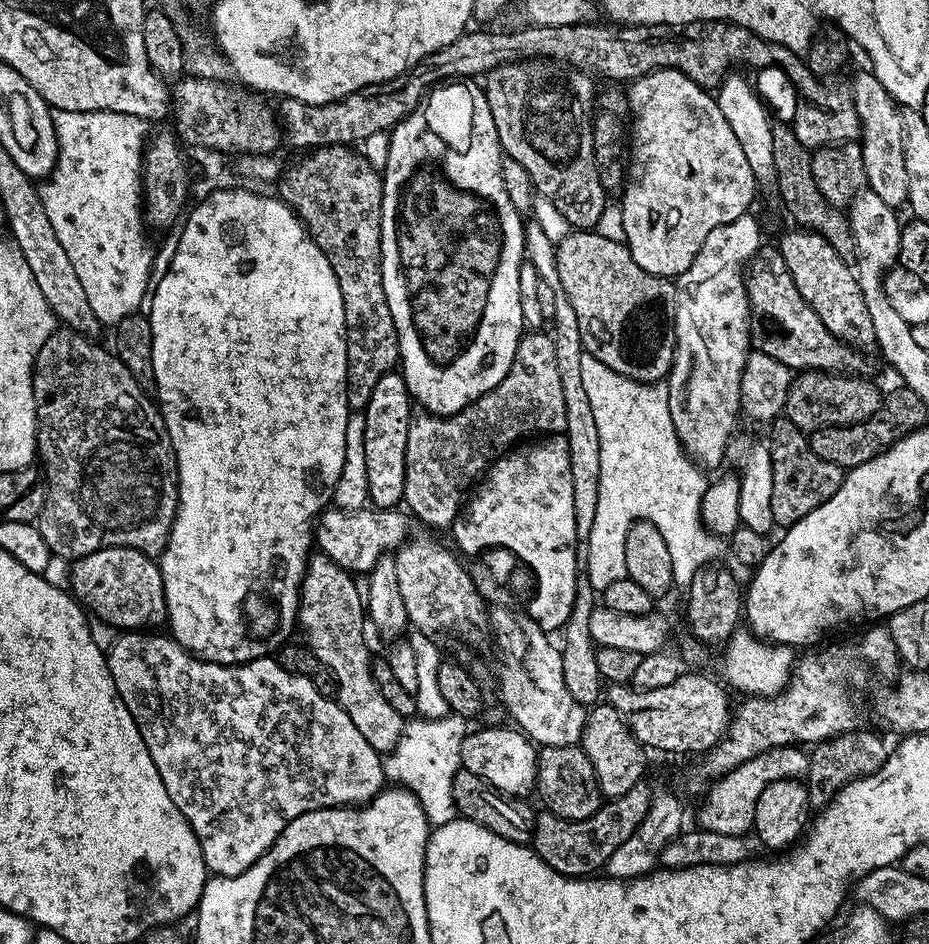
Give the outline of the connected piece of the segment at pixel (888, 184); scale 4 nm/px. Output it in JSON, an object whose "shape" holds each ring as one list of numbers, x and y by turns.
{"shape":[[872,70,860,72,850,83,854,110,860,119,859,146,866,166,867,191,878,194,886,206,899,209,908,203,908,179,904,157,904,118,897,102,883,88]]}

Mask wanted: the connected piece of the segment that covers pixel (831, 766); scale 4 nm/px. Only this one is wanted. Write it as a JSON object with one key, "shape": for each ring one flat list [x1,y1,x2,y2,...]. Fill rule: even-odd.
{"shape":[[844,732,811,749,808,758,808,775,806,787,808,802,813,809,819,810,836,797,836,792,852,780,874,774,886,762,890,748,884,745,884,740,876,732]]}

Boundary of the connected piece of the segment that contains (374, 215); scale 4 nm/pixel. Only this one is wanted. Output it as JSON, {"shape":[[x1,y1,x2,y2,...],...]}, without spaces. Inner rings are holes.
{"shape":[[332,144,328,148,311,149,293,168,285,167,278,181,279,199,292,205,292,211,300,217,312,240,326,254,338,278,338,290,342,290,344,329,348,343,348,385,346,398,349,409,362,410,374,394,374,386,387,372,397,367,400,359,398,330,394,326,394,314,390,314,390,302,386,302,386,290,382,286,380,269,380,215,382,214,382,186,384,178,379,167,371,165,355,147]]}

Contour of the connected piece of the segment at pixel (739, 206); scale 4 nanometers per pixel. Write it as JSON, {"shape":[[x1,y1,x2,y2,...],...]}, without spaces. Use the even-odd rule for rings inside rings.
{"shape":[[658,68,654,72,648,72,644,76,629,83,628,106,632,114,630,124,630,137,628,140,628,163,626,166,625,182,622,186,622,230,624,232,624,242,631,252,640,269,644,269,650,274,658,274,675,278,694,262,694,258,702,250,702,242,710,234,710,230,718,230,718,226,726,226,726,222,734,222,734,218,749,215,752,199,758,191,758,183,754,174,750,170,750,165,746,162,745,151,742,150,741,143,734,136,734,131,730,130,730,125,726,118,722,116,722,111,717,104,717,97,707,88,701,88,694,83,689,76,682,74,676,68]]}

